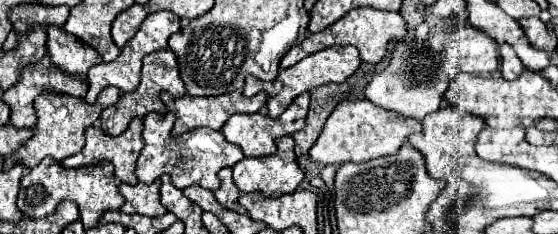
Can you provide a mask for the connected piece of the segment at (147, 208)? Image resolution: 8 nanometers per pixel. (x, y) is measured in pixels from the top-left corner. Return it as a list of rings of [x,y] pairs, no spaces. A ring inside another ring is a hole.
[[[156,179],[154,183],[146,185],[138,181],[138,185],[124,185],[120,183],[118,189],[126,197],[126,203],[122,205],[122,211],[128,215],[146,215],[146,217],[160,217],[166,213],[164,205],[160,203],[160,181]]]

